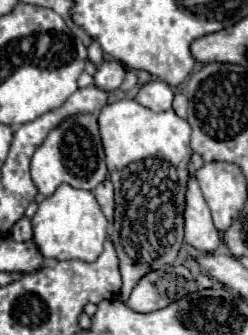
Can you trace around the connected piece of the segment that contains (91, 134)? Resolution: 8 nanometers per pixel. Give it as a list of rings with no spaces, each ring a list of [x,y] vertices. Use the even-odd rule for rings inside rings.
[[[73,114],[55,126],[31,158],[31,178],[37,190],[45,196],[51,196],[59,184],[93,190],[101,180],[105,180],[107,166],[95,114]]]

